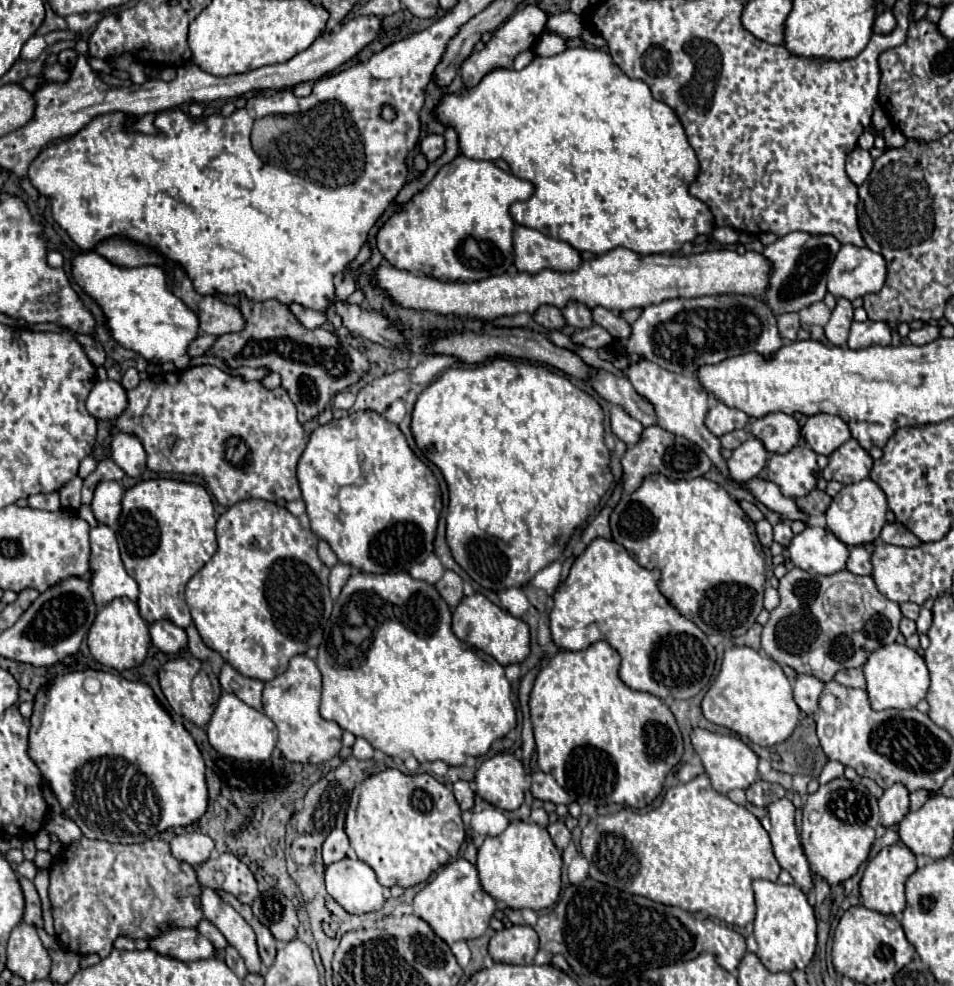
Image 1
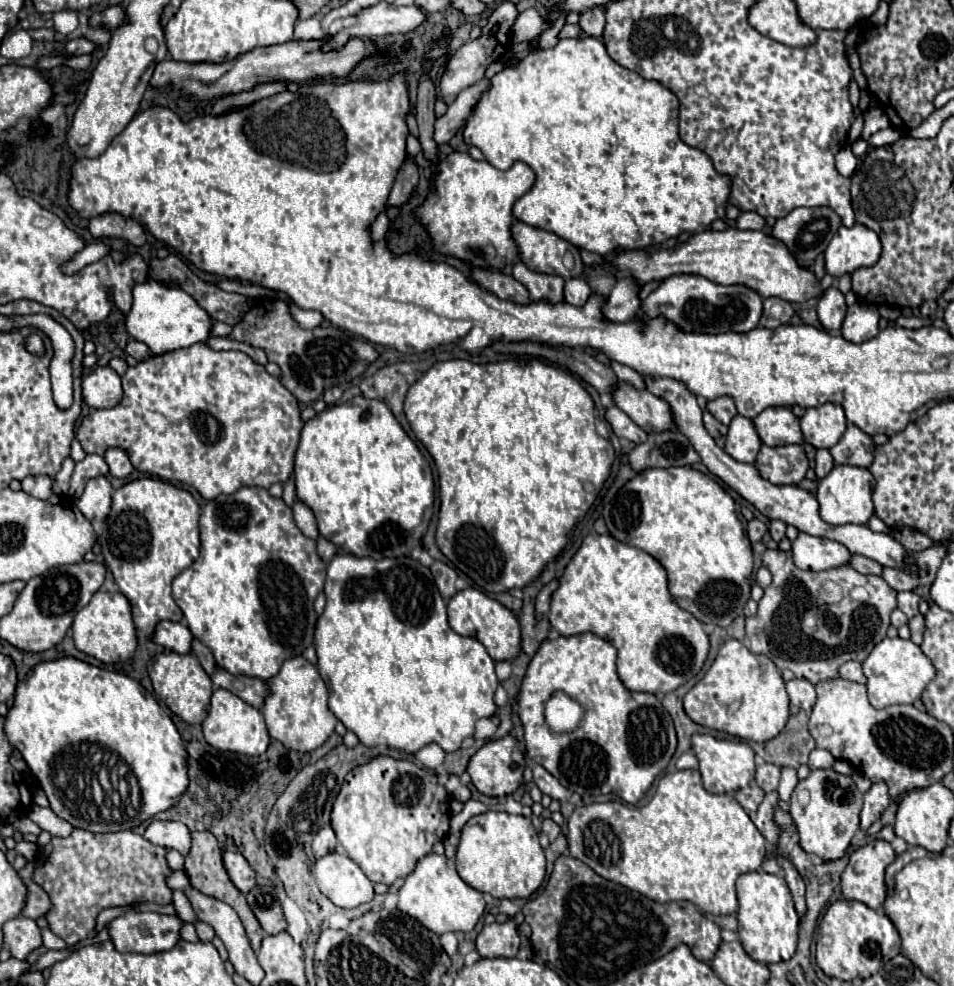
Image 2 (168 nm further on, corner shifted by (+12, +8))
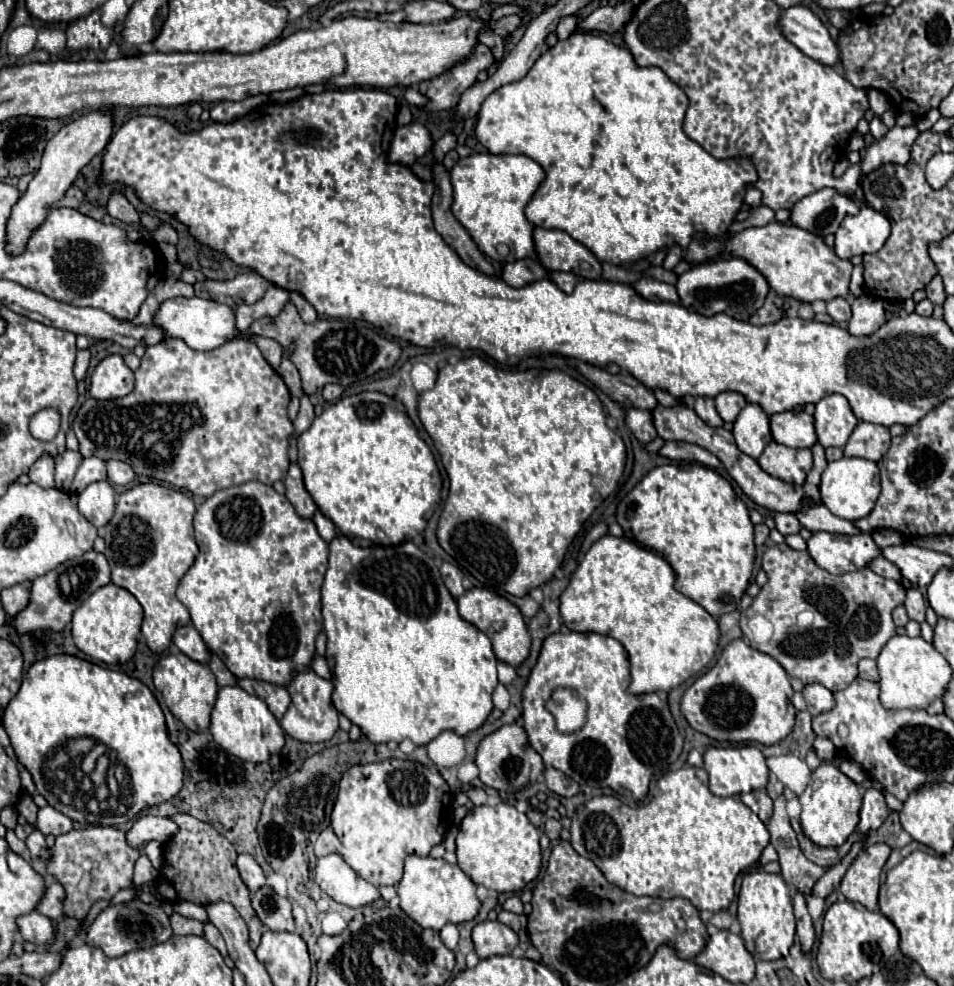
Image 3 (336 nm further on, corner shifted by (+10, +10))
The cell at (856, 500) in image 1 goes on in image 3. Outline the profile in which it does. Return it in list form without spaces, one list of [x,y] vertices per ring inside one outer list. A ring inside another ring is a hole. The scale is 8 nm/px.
[[[841,458],[835,462],[829,462],[829,466],[825,468],[825,472],[821,474],[821,502],[839,518],[857,522],[861,518],[865,518],[877,498],[879,498],[879,468],[875,462],[871,460],[863,460],[863,458]]]

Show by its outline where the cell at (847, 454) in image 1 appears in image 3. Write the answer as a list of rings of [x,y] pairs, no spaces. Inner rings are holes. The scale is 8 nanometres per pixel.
[[[859,422],[849,436],[849,442],[843,446],[845,456],[857,456],[871,462],[879,462],[889,450],[889,428],[881,424]]]

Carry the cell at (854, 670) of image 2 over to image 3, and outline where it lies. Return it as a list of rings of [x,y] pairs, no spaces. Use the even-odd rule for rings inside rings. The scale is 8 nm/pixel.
[[[863,658],[863,660],[859,662],[859,676],[865,678],[865,680],[877,680],[879,674],[877,674],[875,660],[871,660],[871,658]]]

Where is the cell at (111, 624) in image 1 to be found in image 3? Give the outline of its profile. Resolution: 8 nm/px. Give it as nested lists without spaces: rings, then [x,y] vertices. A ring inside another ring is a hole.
[[[115,584],[101,586],[73,612],[73,642],[87,656],[105,664],[119,664],[133,658],[137,650],[137,636],[141,630],[143,608],[137,598]]]

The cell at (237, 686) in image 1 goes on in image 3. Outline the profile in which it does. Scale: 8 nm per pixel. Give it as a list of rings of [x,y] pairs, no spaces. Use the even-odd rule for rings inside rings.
[[[239,678],[237,686],[241,686],[245,692],[257,694],[261,700],[265,700],[265,704],[269,706],[269,710],[273,712],[273,716],[277,720],[283,716],[283,712],[287,710],[289,702],[291,702],[289,692],[283,686],[275,686],[271,682],[253,680],[253,678]]]

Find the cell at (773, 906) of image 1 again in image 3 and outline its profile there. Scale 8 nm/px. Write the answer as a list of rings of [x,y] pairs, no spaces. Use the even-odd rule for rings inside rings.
[[[749,872],[743,876],[739,890],[737,920],[741,924],[741,938],[745,948],[757,960],[779,960],[789,954],[795,940],[795,916],[793,902],[785,880],[779,874],[769,872]]]

